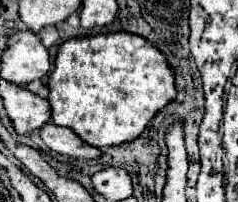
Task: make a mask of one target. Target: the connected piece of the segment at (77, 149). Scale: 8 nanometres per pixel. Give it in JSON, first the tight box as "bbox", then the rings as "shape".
{"bbox":[41,124,101,158],"shape":[[[45,124],[41,128],[41,138],[47,144],[49,150],[59,152],[63,156],[71,156],[71,158],[99,158],[101,150],[95,146],[89,146],[87,142],[81,142],[81,138],[77,138],[77,134],[73,134],[73,130],[65,128],[65,126],[53,126],[53,124]]]}

